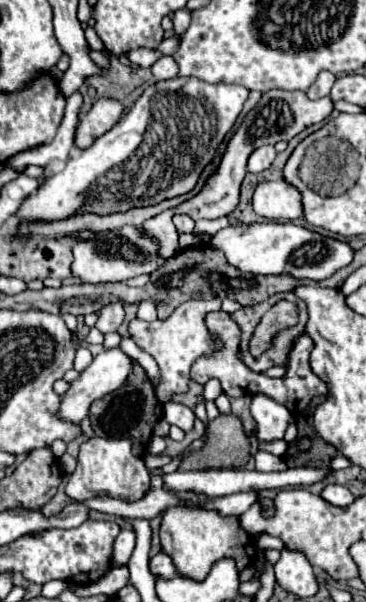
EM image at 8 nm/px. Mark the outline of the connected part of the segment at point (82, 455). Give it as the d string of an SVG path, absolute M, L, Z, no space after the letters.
M93 437L81 445L77 457L77 469L71 473L71 479L65 487L71 499L93 499L93 497L115 497L123 501L139 501L149 491L149 471L143 459L131 453L129 439L101 439Z

